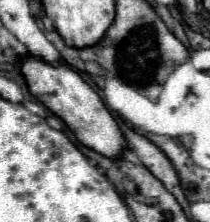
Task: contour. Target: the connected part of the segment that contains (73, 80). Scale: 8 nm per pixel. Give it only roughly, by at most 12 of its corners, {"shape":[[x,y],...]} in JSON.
{"shape":[[20,57],[28,91],[80,143],[120,157],[98,93],[68,65]]}

